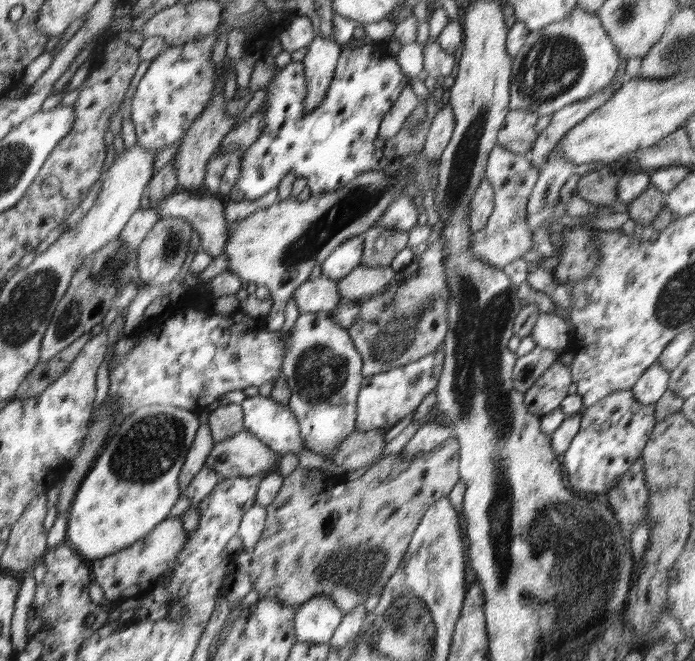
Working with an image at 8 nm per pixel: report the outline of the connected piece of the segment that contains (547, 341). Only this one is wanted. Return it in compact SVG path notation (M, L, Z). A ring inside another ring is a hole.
M539 313L532 327L531 334L534 342L540 348L549 348L556 352L564 351L570 337L568 322L553 313Z

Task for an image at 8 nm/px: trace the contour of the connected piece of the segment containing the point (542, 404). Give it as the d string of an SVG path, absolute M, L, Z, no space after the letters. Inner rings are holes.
M560 362L551 364L523 393L523 403L530 414L541 417L559 407L564 397L568 395L570 384L571 368Z

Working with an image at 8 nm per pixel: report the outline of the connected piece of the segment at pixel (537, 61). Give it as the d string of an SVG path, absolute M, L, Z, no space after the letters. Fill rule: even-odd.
M576 6L566 20L558 20L538 31L530 31L525 43L513 58L510 78L509 110L528 110L539 117L551 116L573 102L604 92L612 86L618 65L622 62L617 47L610 40L595 13L584 12Z

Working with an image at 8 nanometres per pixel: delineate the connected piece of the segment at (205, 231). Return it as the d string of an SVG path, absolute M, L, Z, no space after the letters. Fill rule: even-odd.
M178 189L157 202L153 209L160 219L179 216L186 223L190 223L200 237L200 250L216 257L223 251L229 235L223 203L221 197L213 194L206 193L200 198L194 198L186 190Z

